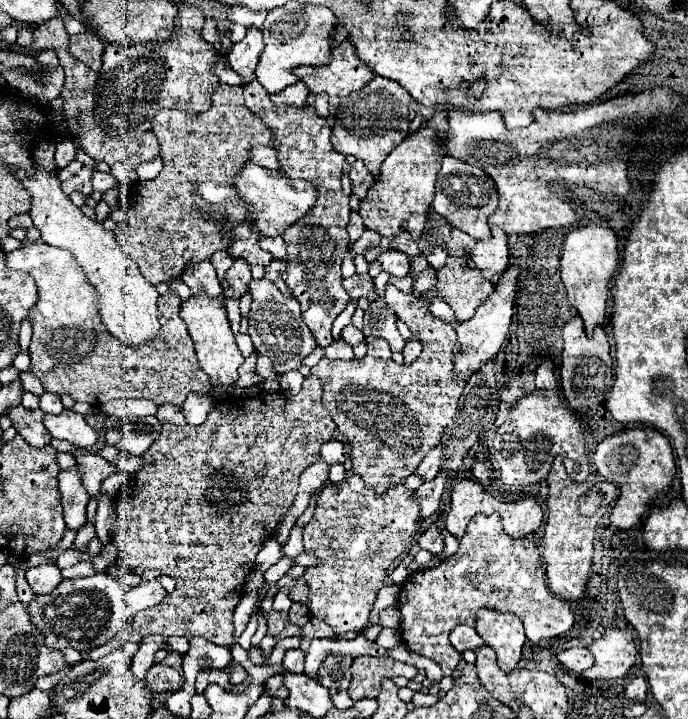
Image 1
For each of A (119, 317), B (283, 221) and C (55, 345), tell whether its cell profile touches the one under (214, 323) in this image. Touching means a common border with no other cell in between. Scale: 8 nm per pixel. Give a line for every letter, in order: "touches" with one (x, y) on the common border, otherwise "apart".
A: apart
B: apart
C: touches (194, 346)

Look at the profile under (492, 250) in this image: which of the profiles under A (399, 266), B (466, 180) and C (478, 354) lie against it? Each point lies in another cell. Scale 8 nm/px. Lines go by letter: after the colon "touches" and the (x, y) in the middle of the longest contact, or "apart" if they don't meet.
A: apart
B: touches (489, 236)
C: touches (503, 273)

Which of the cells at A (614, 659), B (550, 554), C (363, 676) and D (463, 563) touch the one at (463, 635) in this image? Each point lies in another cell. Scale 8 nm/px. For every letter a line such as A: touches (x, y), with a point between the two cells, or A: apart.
A: apart
B: apart
C: apart
D: touches (450, 634)

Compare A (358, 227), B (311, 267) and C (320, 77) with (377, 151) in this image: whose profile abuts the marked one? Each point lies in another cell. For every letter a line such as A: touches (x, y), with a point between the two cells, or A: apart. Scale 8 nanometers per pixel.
A: apart
B: touches (333, 147)
C: touches (352, 91)

